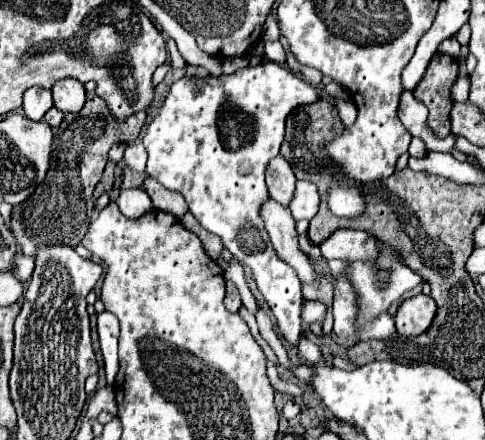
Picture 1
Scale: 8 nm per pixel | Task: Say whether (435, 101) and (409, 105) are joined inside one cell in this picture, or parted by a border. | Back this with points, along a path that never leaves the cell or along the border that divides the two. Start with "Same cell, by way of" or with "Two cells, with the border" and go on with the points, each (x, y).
Two cells, with the border (413, 91), (415, 98), (428, 108), (427, 124), (435, 133), (435, 136), (446, 138), (452, 133)

